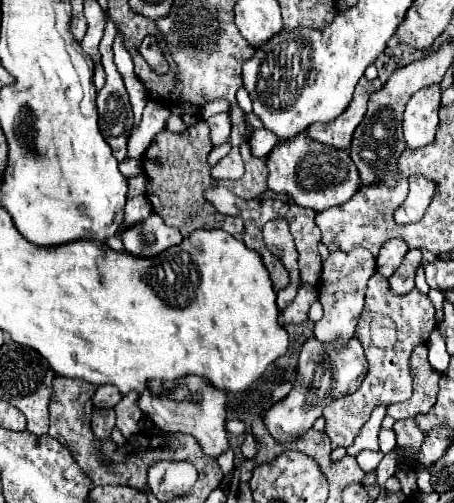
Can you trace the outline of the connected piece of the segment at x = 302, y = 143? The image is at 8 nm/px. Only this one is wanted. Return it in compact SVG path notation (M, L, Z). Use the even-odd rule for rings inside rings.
M300 132L294 140L286 140L286 144L276 144L274 150L266 156L268 166L268 188L272 192L284 192L296 200L298 206L312 208L316 212L324 212L326 208L334 208L344 204L358 190L358 168L350 160L346 150L338 150L332 146L318 144Z

